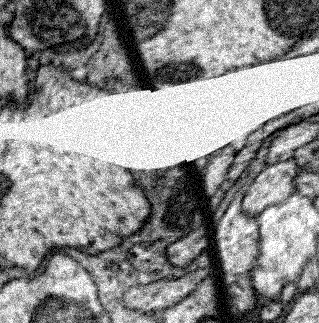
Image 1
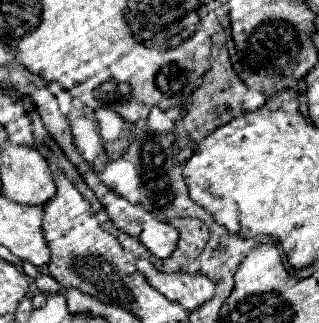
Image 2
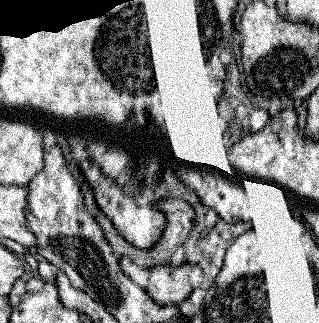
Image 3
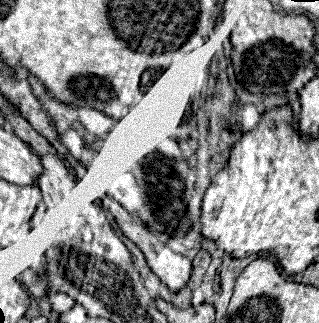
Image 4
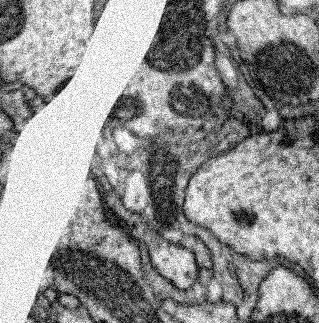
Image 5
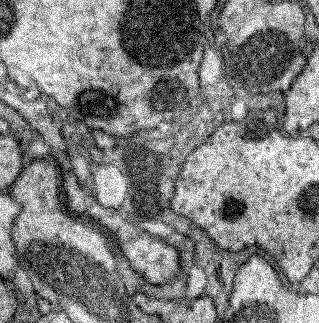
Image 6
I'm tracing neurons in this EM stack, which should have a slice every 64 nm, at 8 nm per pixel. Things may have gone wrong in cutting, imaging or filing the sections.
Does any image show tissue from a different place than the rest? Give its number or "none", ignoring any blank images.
none

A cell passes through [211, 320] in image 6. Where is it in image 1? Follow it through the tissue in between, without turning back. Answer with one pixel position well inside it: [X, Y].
[160, 293]

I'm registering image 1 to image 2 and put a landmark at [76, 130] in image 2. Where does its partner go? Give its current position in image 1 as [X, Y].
[228, 167]

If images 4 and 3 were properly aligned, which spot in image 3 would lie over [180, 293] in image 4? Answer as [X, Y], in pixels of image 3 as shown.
[152, 257]

